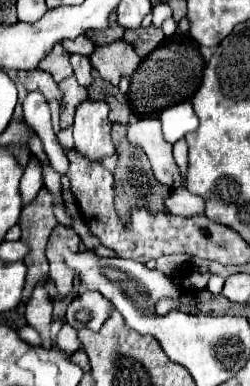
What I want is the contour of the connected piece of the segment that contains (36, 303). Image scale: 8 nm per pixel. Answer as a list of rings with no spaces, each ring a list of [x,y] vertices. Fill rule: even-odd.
[[[41,278],[41,282],[35,286],[35,290],[33,290],[33,294],[31,294],[29,302],[27,302],[25,318],[27,318],[27,324],[33,326],[41,334],[43,348],[51,348],[51,336],[49,336],[51,316],[53,316],[51,296],[45,290],[45,278]]]

